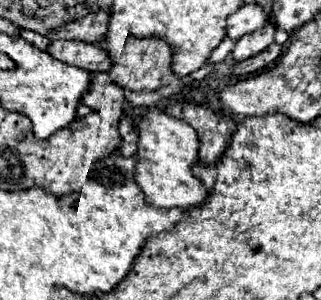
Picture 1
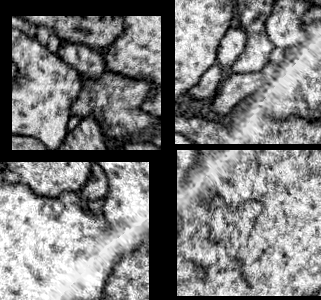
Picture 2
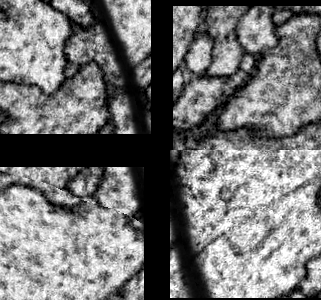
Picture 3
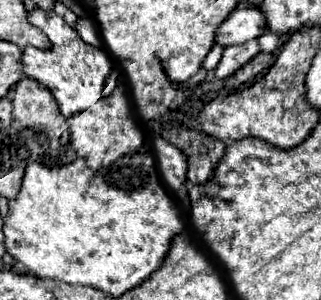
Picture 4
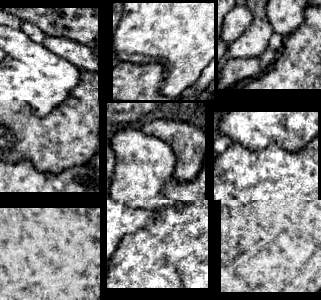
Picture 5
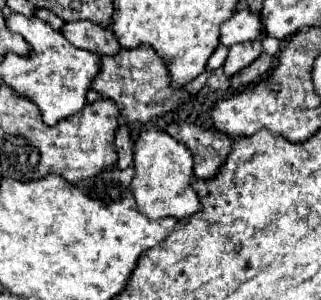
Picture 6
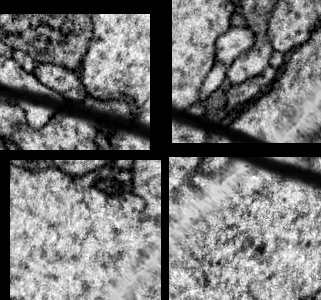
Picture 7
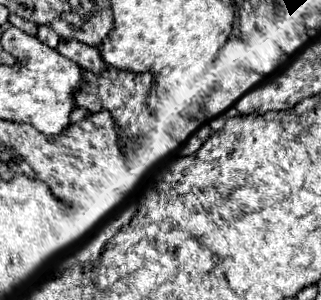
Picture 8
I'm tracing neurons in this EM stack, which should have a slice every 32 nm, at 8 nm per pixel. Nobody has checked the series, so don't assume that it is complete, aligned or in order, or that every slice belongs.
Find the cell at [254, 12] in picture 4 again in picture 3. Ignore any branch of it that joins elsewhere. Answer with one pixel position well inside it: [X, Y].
[198, 58]

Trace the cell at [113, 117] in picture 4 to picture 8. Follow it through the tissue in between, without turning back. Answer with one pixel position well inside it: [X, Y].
[71, 168]

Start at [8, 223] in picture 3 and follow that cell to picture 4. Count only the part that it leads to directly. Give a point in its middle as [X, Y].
[104, 230]

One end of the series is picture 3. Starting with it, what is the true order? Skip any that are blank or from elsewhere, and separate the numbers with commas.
3, 8, 2, 5, 7, 1, 6, 4

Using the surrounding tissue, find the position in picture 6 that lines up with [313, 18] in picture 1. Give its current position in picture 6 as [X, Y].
[303, 28]

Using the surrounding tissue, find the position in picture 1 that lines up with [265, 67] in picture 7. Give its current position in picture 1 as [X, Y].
[269, 46]

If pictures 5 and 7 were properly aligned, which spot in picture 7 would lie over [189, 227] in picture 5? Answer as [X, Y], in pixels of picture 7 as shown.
[213, 219]

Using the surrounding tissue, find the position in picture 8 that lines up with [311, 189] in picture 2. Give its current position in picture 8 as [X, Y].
[297, 184]

